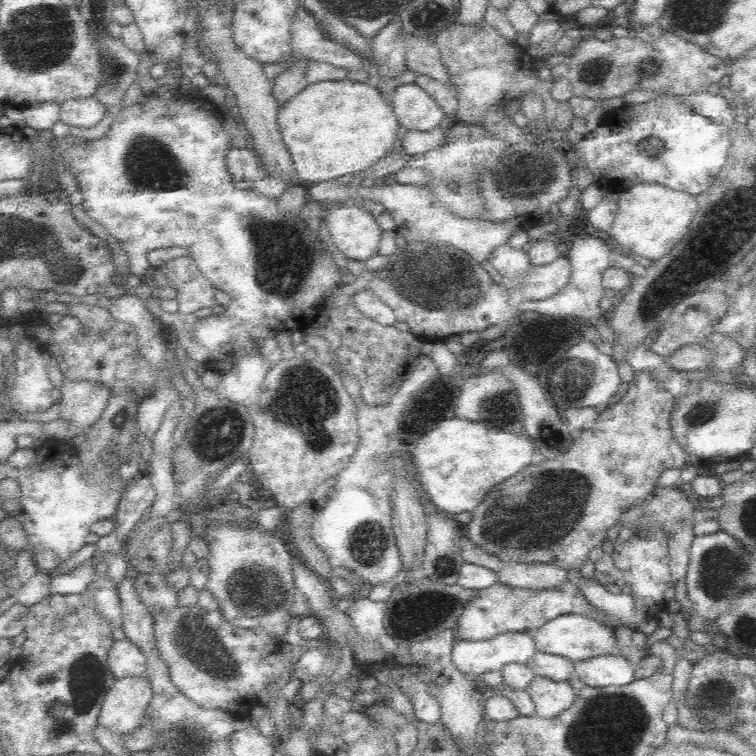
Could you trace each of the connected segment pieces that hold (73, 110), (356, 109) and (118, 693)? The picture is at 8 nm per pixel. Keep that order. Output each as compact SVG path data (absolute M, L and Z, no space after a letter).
M94 95L86 98L72 98L60 104L60 121L69 127L90 128L98 124L106 110L105 104L102 104Z
M348 77L344 80L323 80L309 84L279 106L277 123L282 142L296 167L297 178L306 186L335 180L347 174L354 176L368 170L379 158L398 148L397 131L400 126L393 106L382 97L372 82L353 81Z
M145 674L116 679L106 692L97 724L121 735L132 732L142 725L152 696L151 682Z

